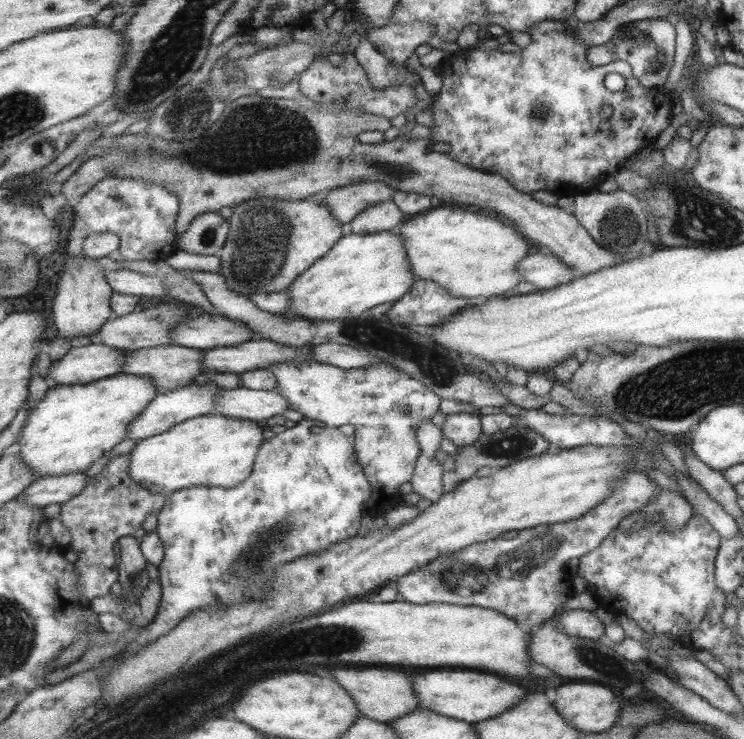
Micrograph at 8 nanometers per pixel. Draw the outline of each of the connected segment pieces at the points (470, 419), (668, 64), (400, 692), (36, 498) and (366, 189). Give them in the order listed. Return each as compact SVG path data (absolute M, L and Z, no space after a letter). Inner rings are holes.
M475 410L470 413L448 414L443 429L446 438L460 448L474 445L483 434L481 416L482 413Z
M646 18L630 22L618 28L608 42L590 46L587 60L591 66L605 66L618 60L627 61L640 84L645 87L662 86L674 66L676 32L675 23L671 18Z
M332 668L332 672L336 676L334 680L342 682L342 686L346 686L346 690L357 699L363 716L389 723L423 708L422 700L414 686L414 676L410 678L410 676L404 676L402 672L382 670L382 668L370 668L370 670Z
M75 473L60 476L44 476L32 483L20 500L34 506L50 506L50 504L66 504L90 485L92 477L85 473Z
M360 182L331 190L322 199L331 207L332 213L349 227L359 213L377 206L380 202L393 200L397 191L386 182Z

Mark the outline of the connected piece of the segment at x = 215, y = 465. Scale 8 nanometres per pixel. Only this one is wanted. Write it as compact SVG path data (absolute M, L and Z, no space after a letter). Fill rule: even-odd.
M218 412L192 418L165 434L140 441L132 456L134 478L158 493L175 493L196 486L236 488L254 473L268 427L261 422L231 418Z

